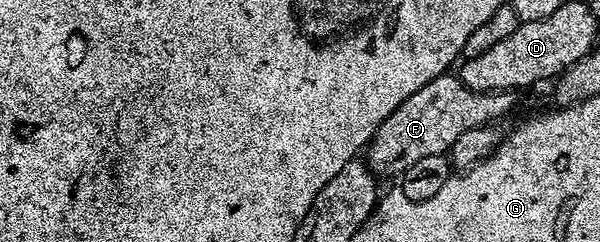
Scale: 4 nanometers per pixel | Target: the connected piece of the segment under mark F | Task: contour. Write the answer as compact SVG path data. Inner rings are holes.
M443 73L437 75L428 85L424 85L416 93L412 93L399 105L393 113L388 116L382 124L374 131L374 138L368 144L370 159L368 166L375 176L382 175L401 176L402 172L408 169L420 157L432 157L433 155L446 155L468 129L477 127L489 127L497 124L497 119L502 119L514 107L514 91L473 91L462 84L461 79L454 73Z

